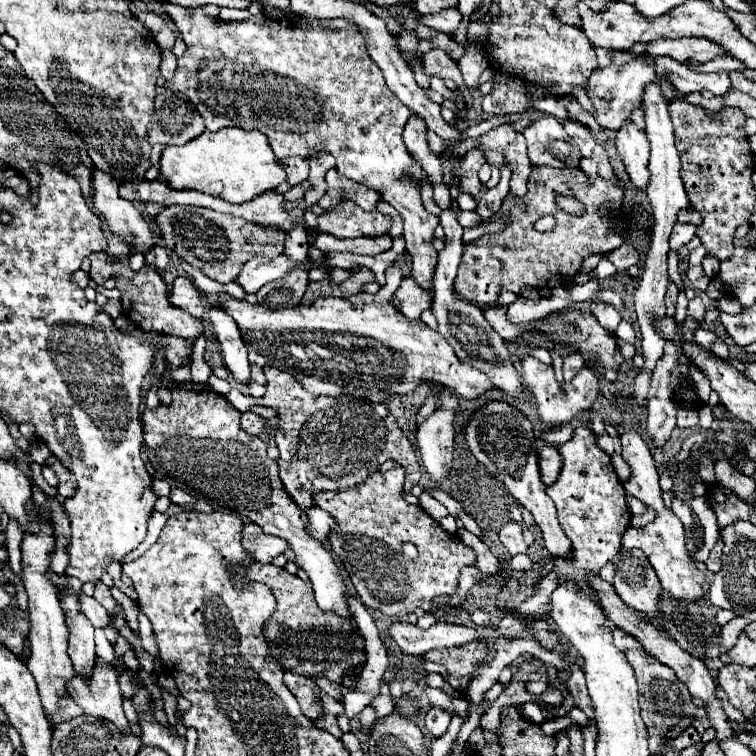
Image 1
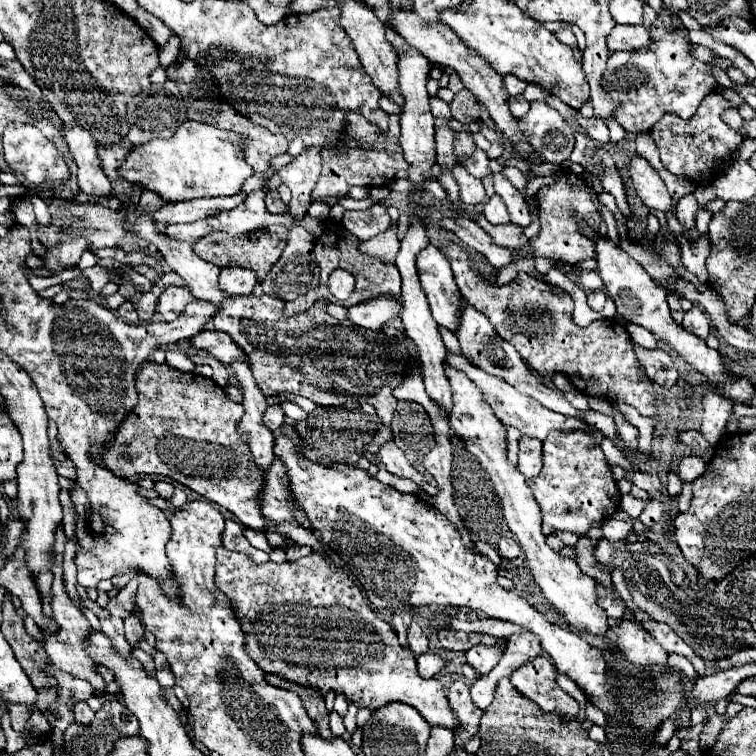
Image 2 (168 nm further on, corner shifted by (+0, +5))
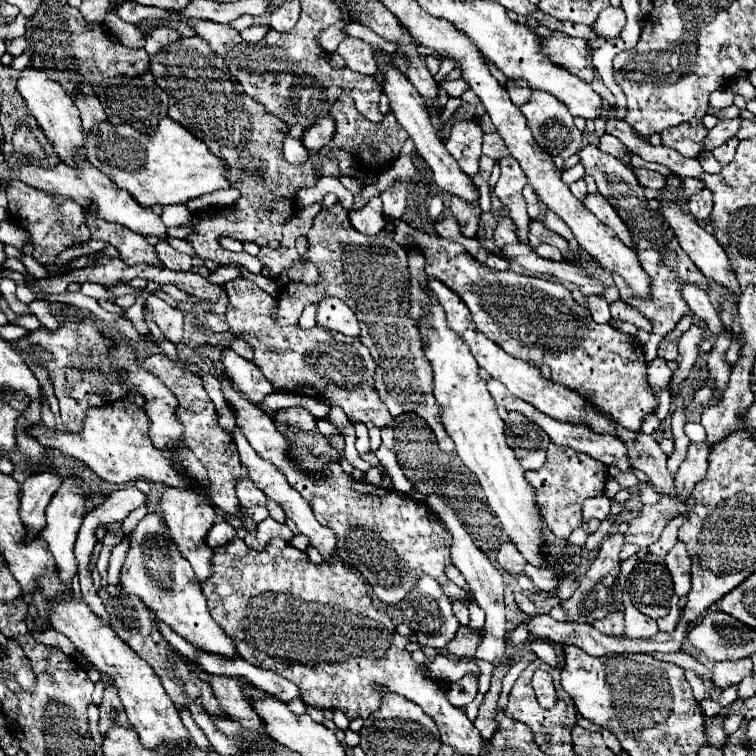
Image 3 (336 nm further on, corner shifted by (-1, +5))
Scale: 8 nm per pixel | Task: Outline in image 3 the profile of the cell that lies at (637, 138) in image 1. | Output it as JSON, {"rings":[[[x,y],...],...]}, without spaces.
{"rings":[[[660,201],[662,203],[662,215],[666,217],[668,225],[674,229],[676,233],[676,239],[680,241],[680,247],[686,251],[686,255],[696,263],[696,267],[704,273],[704,277],[712,279],[714,283],[718,283],[720,287],[724,287],[728,293],[734,293],[734,295],[740,295],[740,285],[736,281],[736,275],[730,267],[730,259],[726,255],[726,251],[722,251],[722,245],[716,241],[714,235],[706,233],[688,213],[682,211],[682,207],[678,203],[672,203],[672,201]]]}

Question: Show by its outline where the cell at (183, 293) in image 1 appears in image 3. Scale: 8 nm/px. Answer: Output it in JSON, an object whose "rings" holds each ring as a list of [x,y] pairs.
{"rings":[[[150,295],[144,305],[144,309],[150,309],[152,321],[160,327],[162,335],[172,341],[174,345],[182,343],[182,333],[184,333],[184,315],[178,309],[172,309],[166,301]]]}

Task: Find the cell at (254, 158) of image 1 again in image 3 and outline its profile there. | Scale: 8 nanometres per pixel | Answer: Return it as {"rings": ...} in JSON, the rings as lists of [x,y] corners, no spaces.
{"rings":[[[162,117],[150,133],[138,131],[130,125],[112,125],[102,121],[96,133],[86,133],[84,155],[98,171],[110,177],[118,189],[128,191],[142,207],[152,207],[156,203],[186,203],[198,195],[230,187],[230,181],[224,177],[224,161],[210,155],[208,147],[200,139],[190,135],[170,117]]]}

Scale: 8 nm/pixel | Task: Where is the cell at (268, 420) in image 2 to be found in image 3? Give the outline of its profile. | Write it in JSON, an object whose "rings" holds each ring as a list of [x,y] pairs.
{"rings":[[[292,407],[292,409],[282,409],[276,415],[276,425],[292,425],[302,431],[314,431],[316,429],[318,417],[314,417],[308,409],[304,407]]]}

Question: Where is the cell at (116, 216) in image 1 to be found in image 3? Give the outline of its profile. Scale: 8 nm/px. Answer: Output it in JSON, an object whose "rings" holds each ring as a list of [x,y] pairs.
{"rings":[[[32,65],[22,69],[16,89],[24,97],[30,113],[36,117],[44,135],[52,141],[58,157],[64,159],[66,163],[74,163],[70,159],[70,153],[82,151],[82,143],[84,143],[84,129],[82,129],[80,113],[78,113],[78,107],[74,105],[74,99],[62,89],[62,85],[58,85],[56,81],[50,81],[44,71],[36,71]]]}

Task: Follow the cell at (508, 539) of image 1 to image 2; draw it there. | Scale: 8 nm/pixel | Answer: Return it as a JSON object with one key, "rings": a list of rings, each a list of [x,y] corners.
{"rings":[[[501,537],[501,541],[499,541],[499,553],[501,553],[501,557],[515,559],[515,557],[521,555],[521,547],[517,545],[515,539],[511,539],[511,537]]]}

